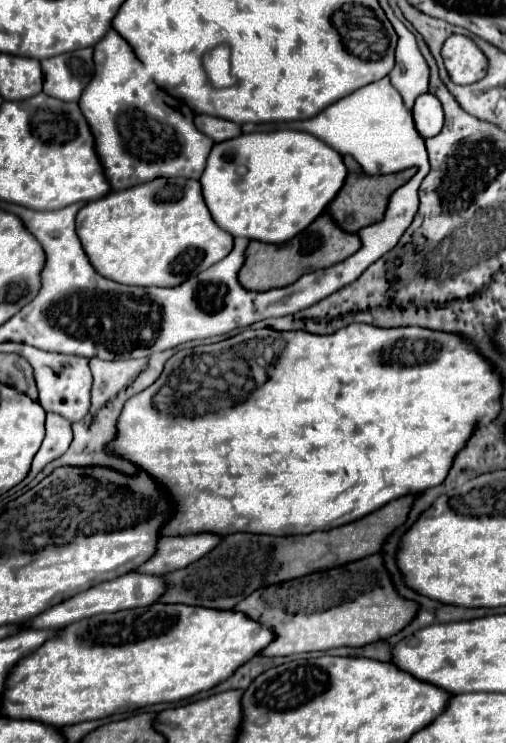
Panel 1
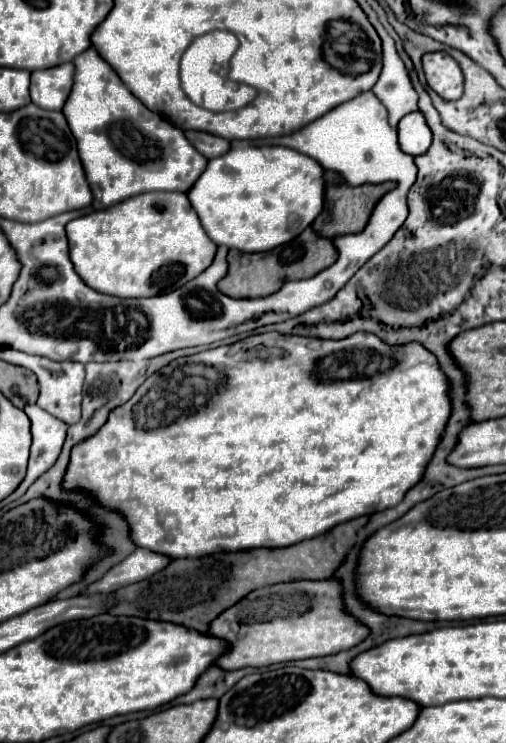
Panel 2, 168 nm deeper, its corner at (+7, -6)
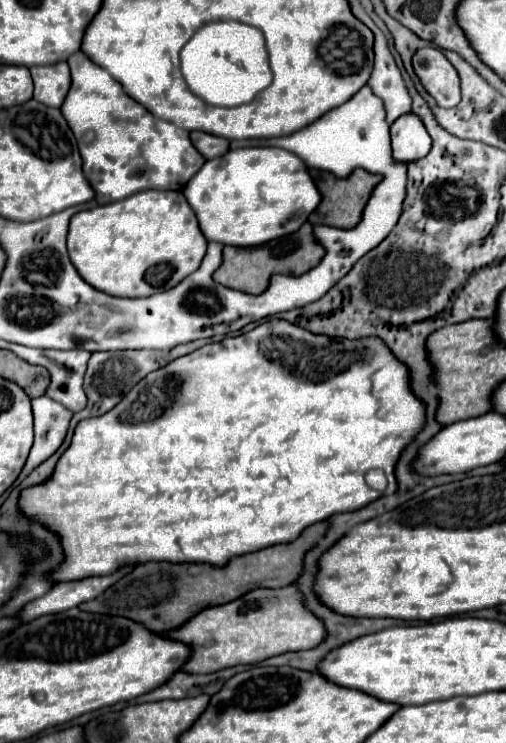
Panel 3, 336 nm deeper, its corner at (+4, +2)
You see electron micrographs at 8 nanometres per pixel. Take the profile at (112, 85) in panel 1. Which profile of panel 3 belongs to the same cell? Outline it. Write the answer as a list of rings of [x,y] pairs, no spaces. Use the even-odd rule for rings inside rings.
[[[77,51],[67,63],[71,67],[73,83],[61,111],[77,139],[81,139],[85,131],[95,131],[97,135],[91,145],[79,141],[83,173],[97,195],[97,203],[115,203],[145,189],[181,191],[205,163],[203,155],[191,147],[189,133],[153,117],[123,91],[121,83],[117,83],[103,67],[95,65],[85,53]]]

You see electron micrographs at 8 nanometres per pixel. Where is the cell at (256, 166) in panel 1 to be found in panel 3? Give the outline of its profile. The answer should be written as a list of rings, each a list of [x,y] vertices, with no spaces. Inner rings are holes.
[[[243,147],[227,151],[227,155],[221,155],[219,159],[209,159],[191,177],[191,181],[183,189],[183,195],[195,211],[205,239],[235,247],[257,247],[271,239],[297,231],[321,201],[321,195],[311,175],[307,173],[305,163],[279,147]]]

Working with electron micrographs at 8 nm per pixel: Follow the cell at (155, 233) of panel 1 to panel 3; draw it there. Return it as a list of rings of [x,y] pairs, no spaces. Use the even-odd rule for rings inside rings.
[[[143,191],[119,203],[75,213],[67,249],[79,275],[97,291],[113,297],[147,297],[191,275],[207,251],[207,241],[181,191]]]

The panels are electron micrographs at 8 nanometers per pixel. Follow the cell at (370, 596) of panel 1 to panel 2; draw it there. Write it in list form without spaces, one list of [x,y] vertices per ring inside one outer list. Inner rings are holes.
[[[338,579],[292,581],[256,589],[218,615],[210,625],[210,635],[230,643],[228,653],[218,659],[222,669],[264,667],[282,661],[334,655],[362,643],[370,629],[344,609],[344,587]]]

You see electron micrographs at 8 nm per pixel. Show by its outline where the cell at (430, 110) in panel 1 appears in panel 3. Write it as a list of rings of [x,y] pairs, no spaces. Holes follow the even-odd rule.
[[[407,113],[391,125],[391,149],[397,163],[413,163],[431,149],[431,137],[417,115]]]

